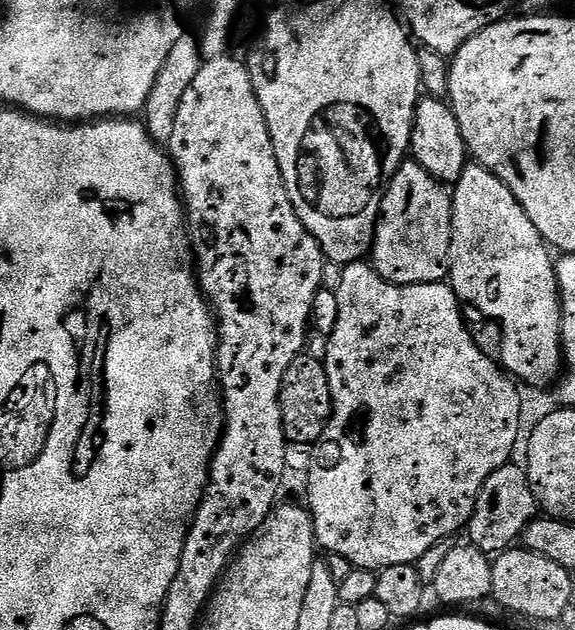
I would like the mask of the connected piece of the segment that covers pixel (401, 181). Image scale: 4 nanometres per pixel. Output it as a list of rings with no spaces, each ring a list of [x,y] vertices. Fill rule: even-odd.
[[[407,160],[390,175],[380,198],[380,213],[372,230],[372,265],[378,275],[398,286],[440,282],[448,274],[450,200],[447,187],[420,164]]]

